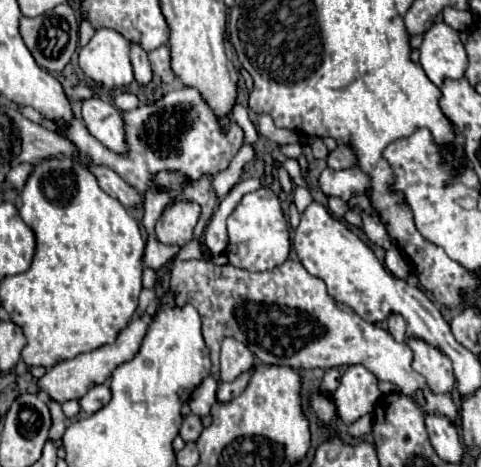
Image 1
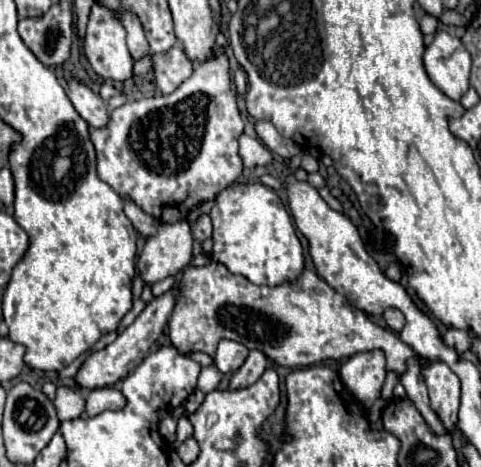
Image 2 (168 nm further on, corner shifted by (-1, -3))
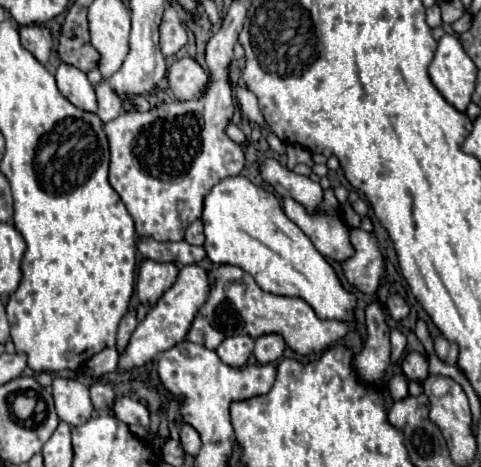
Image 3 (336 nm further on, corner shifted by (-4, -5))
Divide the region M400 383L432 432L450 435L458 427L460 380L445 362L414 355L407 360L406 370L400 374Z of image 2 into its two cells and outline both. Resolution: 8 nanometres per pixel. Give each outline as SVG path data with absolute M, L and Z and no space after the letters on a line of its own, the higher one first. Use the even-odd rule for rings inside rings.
M418 355L409 358L406 363L406 370L400 374L400 383L406 390L406 396L413 401L417 410L423 415L427 425L432 432L446 434L445 428L438 421L437 414L430 409L430 400L427 398L424 370L433 363L433 359L424 358Z
M438 359L424 370L424 380L430 409L450 435L458 427L460 380L445 362Z

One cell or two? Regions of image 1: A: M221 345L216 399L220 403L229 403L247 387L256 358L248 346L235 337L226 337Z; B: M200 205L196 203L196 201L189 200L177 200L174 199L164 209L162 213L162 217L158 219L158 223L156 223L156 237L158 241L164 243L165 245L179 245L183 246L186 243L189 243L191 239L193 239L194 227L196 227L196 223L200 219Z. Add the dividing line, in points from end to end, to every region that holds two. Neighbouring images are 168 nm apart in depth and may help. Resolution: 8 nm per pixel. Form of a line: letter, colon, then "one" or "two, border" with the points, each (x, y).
A: two, border (251, 371), (248, 370), (239, 374), (233, 380), (219, 382)
B: one

